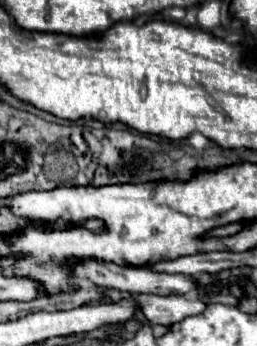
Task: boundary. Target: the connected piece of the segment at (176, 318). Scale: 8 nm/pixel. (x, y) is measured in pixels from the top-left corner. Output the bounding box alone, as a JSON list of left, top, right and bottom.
[136,294,206,326]

